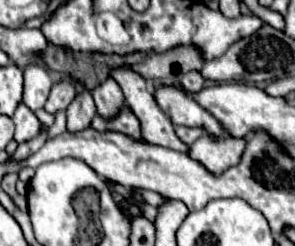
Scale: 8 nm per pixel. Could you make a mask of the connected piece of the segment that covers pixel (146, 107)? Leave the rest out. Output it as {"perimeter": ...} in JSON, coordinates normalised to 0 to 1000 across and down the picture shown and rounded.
{"perimeter":[[[383,276],[376,309],[417,366],[424,415],[471,480],[485,561],[505,585],[559,593],[600,618],[641,610],[641,593],[593,545],[593,504],[580,496],[580,480],[566,480],[566,463],[553,463],[553,447],[525,415],[505,366],[505,333],[485,309],[458,301],[444,276]]]}

